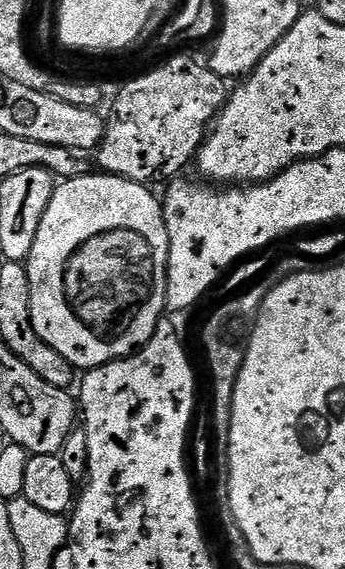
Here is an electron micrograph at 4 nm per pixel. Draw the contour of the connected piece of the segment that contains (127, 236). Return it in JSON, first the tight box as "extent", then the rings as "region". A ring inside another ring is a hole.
{"extent":[26,172,168,372],"region":[[[89,172],[80,178],[63,179],[53,189],[50,204],[42,216],[42,224],[38,224],[38,236],[34,236],[34,248],[26,260],[30,276],[30,312],[34,332],[58,352],[58,356],[66,356],[77,371],[87,372],[96,366],[105,366],[107,362],[116,362],[119,358],[127,358],[136,353],[141,346],[147,344],[154,336],[154,328],[166,310],[166,292],[168,291],[168,233],[164,223],[164,208],[159,197],[151,194],[149,187],[143,182],[131,182],[117,174]]]}

